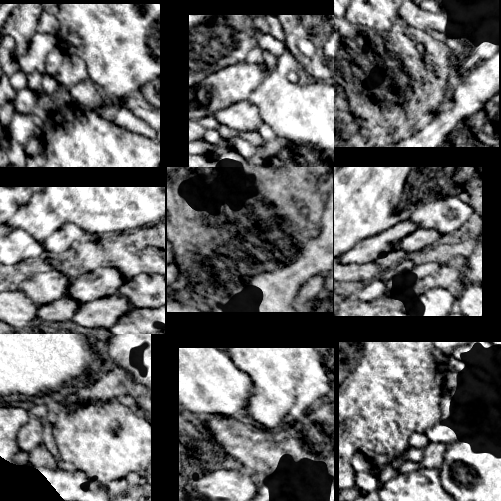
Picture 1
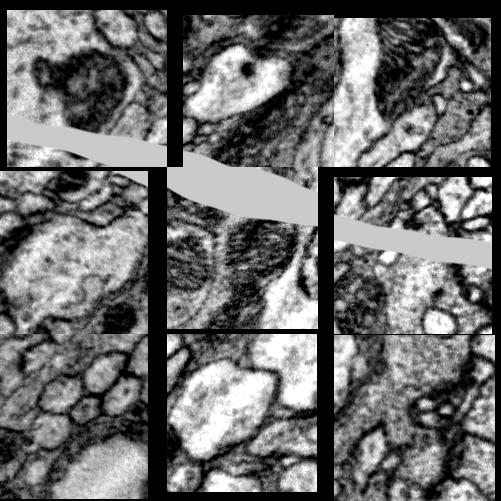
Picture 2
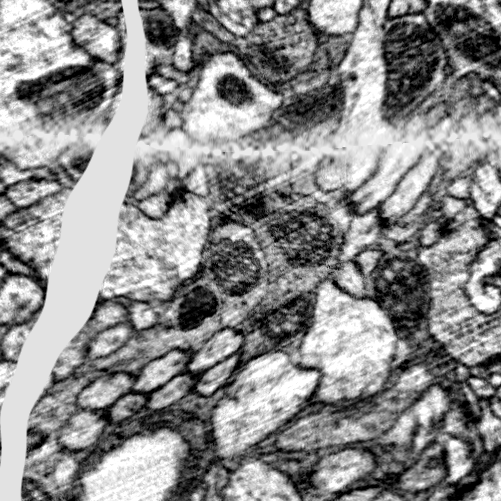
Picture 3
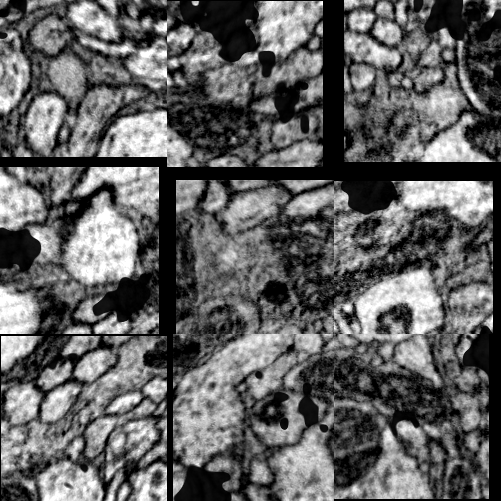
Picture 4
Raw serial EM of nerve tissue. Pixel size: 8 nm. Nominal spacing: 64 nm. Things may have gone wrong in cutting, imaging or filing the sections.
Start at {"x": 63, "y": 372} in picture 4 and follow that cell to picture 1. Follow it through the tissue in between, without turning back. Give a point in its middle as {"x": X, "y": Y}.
{"x": 64, "y": 309}

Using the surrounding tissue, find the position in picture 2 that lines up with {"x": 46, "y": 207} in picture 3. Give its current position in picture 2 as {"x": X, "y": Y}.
{"x": 33, "y": 236}

